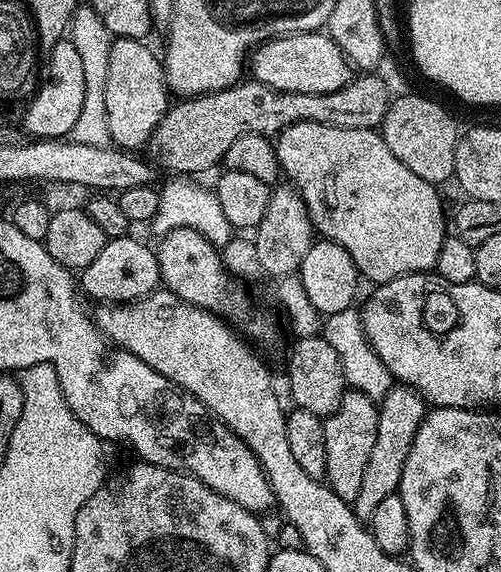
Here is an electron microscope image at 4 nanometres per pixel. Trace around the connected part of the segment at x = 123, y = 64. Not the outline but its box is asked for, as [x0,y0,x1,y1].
[104,38,168,152]

